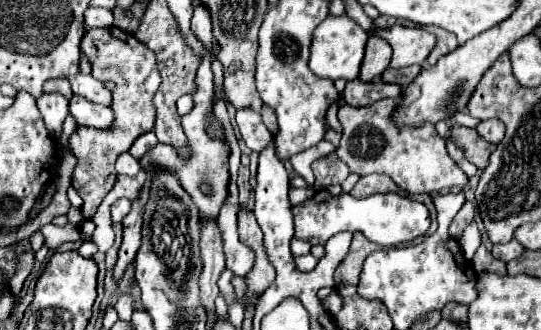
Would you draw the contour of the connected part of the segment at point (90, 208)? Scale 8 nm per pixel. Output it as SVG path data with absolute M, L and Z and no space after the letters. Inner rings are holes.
M119 27L91 29L85 33L81 41L81 51L87 55L91 63L91 75L101 81L113 81L113 113L115 127L111 131L95 131L91 127L77 127L77 131L69 139L69 147L77 157L77 167L73 171L73 187L83 197L83 215L91 219L99 209L103 197L111 191L115 183L115 159L119 153L127 151L131 143L141 135L153 129L155 123L155 107L153 95L159 89L161 77L157 73L155 55L139 43L131 33Z

